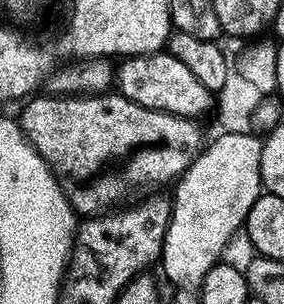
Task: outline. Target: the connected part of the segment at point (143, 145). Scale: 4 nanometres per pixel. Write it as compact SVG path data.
M120 94L42 95L31 95L21 105L22 113L17 113L16 119L30 145L54 171L63 194L79 217L105 216L143 194L161 189L158 188L161 184L173 185L203 151L202 128L197 119L171 112L157 112Z

